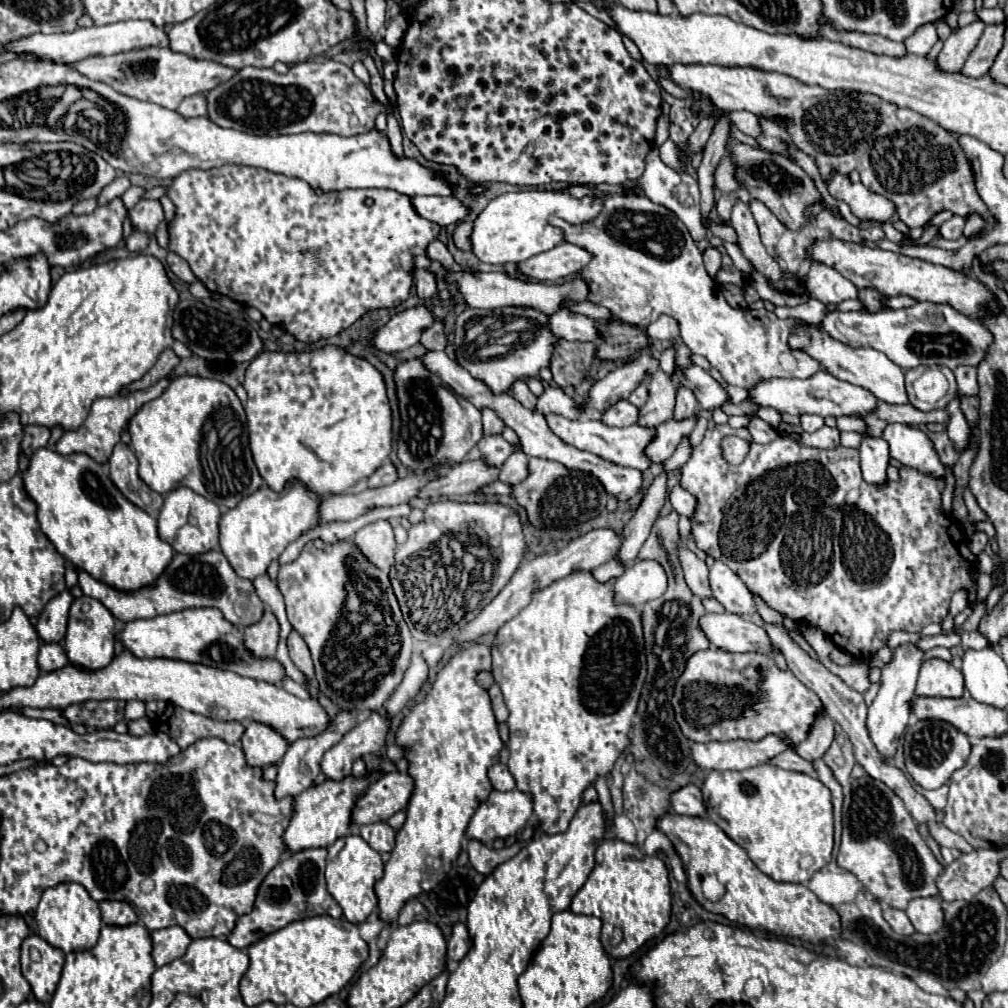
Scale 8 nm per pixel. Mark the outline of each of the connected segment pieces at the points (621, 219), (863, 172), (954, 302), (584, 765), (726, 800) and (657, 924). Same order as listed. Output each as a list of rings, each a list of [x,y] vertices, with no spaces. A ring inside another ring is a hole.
[[[569,185],[565,189],[565,193],[575,199],[583,199],[589,195],[589,197],[597,197],[603,201],[601,213],[597,217],[593,217],[591,221],[573,225],[573,223],[557,219],[557,221],[549,223],[563,231],[563,239],[567,243],[573,243],[573,245],[585,249],[587,253],[591,253],[591,261],[579,271],[579,277],[585,279],[589,285],[589,295],[587,295],[589,303],[609,309],[619,320],[633,323],[640,329],[646,329],[647,325],[653,323],[661,313],[675,317],[679,323],[679,329],[681,329],[681,339],[691,349],[691,353],[697,353],[697,355],[703,355],[705,359],[709,359],[709,363],[727,379],[727,383],[737,385],[737,387],[749,389],[749,385],[753,385],[753,381],[757,381],[757,377],[809,379],[811,375],[815,375],[821,369],[817,365],[817,361],[813,361],[811,357],[805,357],[805,353],[801,353],[801,351],[793,351],[793,357],[797,361],[797,367],[793,371],[785,371],[781,367],[779,357],[781,357],[781,353],[787,351],[789,319],[779,319],[779,317],[775,317],[775,313],[771,313],[767,309],[753,311],[753,309],[729,307],[721,293],[721,287],[713,285],[713,281],[709,281],[709,275],[705,273],[699,249],[675,213],[669,213],[669,209],[665,209],[663,205],[653,205],[653,201],[649,201],[647,197],[641,197],[641,195],[623,195],[623,193],[615,193],[615,191],[601,191],[601,189],[587,187],[587,185]]]
[[[675,63],[667,67],[669,77],[675,85],[701,93],[709,97],[715,107],[723,111],[751,111],[763,117],[789,117],[793,133],[793,143],[803,153],[811,155],[819,167],[821,177],[829,177],[831,169],[839,173],[851,173],[853,169],[859,171],[861,183],[877,193],[893,201],[899,219],[907,227],[923,227],[937,211],[949,209],[955,215],[979,213],[991,227],[997,225],[997,219],[991,215],[987,205],[977,195],[973,185],[973,171],[969,169],[969,161],[961,153],[957,141],[953,141],[953,133],[939,127],[935,121],[921,117],[911,109],[899,109],[893,103],[887,103],[871,93],[845,93],[845,91],[827,91],[817,85],[805,85],[793,77],[785,77],[781,73],[765,73],[749,67],[719,67],[719,65],[683,65]]]
[[[817,239],[807,249],[807,255],[811,261],[829,265],[837,269],[843,277],[847,277],[857,289],[875,289],[881,295],[909,295],[917,301],[931,301],[931,303],[947,303],[959,313],[981,317],[985,315],[985,307],[997,309],[999,305],[993,301],[993,293],[987,291],[977,279],[965,277],[957,271],[951,271],[941,265],[933,265],[921,259],[911,259],[901,253],[883,251],[877,247],[857,245],[857,243],[845,243],[841,239]]]
[[[577,571],[569,577],[555,581],[547,589],[533,595],[533,601],[521,609],[517,617],[507,621],[499,631],[493,645],[493,679],[499,683],[505,705],[509,709],[509,771],[517,781],[517,789],[523,793],[531,793],[533,797],[533,813],[539,819],[539,833],[563,833],[569,827],[569,821],[575,817],[577,809],[581,807],[581,795],[583,791],[597,779],[611,773],[617,757],[623,753],[623,749],[629,745],[627,733],[631,729],[631,717],[637,711],[637,701],[641,695],[641,685],[645,681],[645,651],[643,651],[643,637],[641,637],[641,619],[639,611],[631,605],[613,605],[613,583],[597,583],[589,571]]]
[[[763,763],[743,771],[709,771],[701,793],[707,817],[717,823],[737,845],[741,845],[749,853],[751,861],[773,881],[805,885],[815,871],[831,861],[833,805],[829,789],[819,779]]]
[[[605,839],[595,851],[595,867],[587,883],[571,901],[571,911],[599,917],[603,921],[603,949],[613,959],[625,959],[641,949],[647,941],[659,937],[669,923],[671,891],[667,867],[659,857],[643,855],[637,845],[619,839]],[[617,931],[621,937],[617,939],[619,943],[613,945]]]

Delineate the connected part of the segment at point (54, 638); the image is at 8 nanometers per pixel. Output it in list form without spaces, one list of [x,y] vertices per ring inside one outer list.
[[[65,591],[57,595],[53,601],[49,601],[49,605],[43,609],[37,621],[37,633],[45,643],[63,643],[71,603],[73,603],[73,595]]]

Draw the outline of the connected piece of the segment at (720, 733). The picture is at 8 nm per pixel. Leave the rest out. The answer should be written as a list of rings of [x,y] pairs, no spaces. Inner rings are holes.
[[[725,649],[697,651],[687,659],[685,671],[675,683],[671,705],[683,735],[691,741],[761,741],[767,735],[777,735],[793,749],[809,737],[813,721],[823,711],[823,701],[817,693],[807,689],[791,669],[779,669],[773,657],[765,653],[731,653]]]

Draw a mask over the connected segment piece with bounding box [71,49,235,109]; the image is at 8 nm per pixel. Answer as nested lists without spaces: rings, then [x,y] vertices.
[[[135,49],[129,53],[117,53],[113,57],[89,57],[89,61],[77,61],[77,65],[71,67],[87,75],[89,79],[111,85],[123,95],[155,103],[165,109],[177,109],[177,105],[185,97],[205,93],[213,89],[213,85],[227,81],[235,73],[225,65],[217,65],[213,61],[197,61],[185,57],[183,53],[173,53],[171,49]]]

